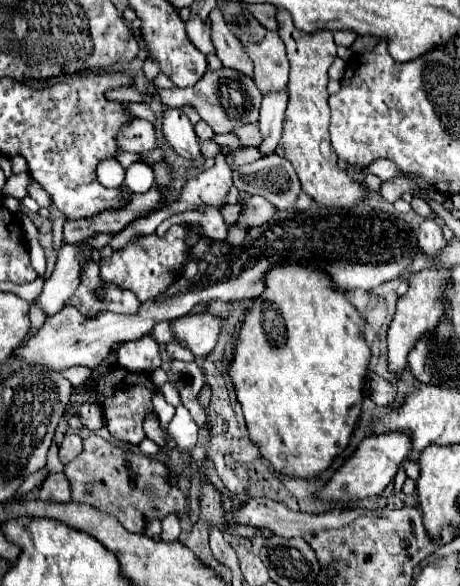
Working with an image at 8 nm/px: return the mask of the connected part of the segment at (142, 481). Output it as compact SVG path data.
M90 434L84 440L84 450L78 458L66 464L72 502L88 504L102 514L114 516L128 532L144 532L154 520L164 520L168 514L182 516L188 510L188 496L180 486L170 484L170 470L160 458L128 452L102 436Z

